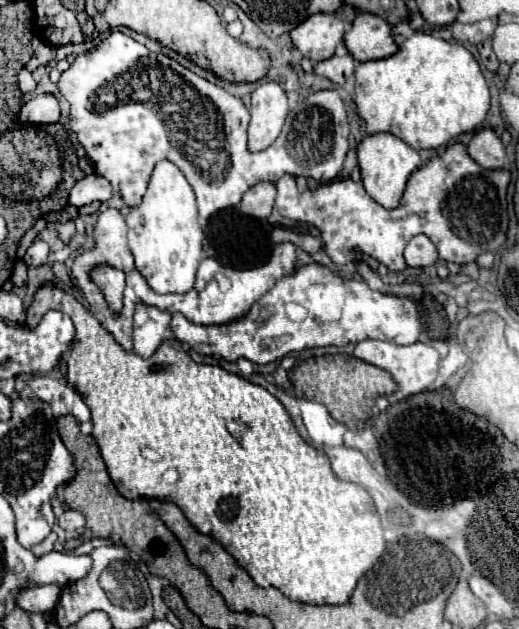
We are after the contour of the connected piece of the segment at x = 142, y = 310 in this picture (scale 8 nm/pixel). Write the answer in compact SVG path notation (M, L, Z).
M136 304L134 312L134 328L132 328L132 340L134 340L134 352L142 358L150 358L158 344L168 338L170 328L170 314L158 310L156 306Z

